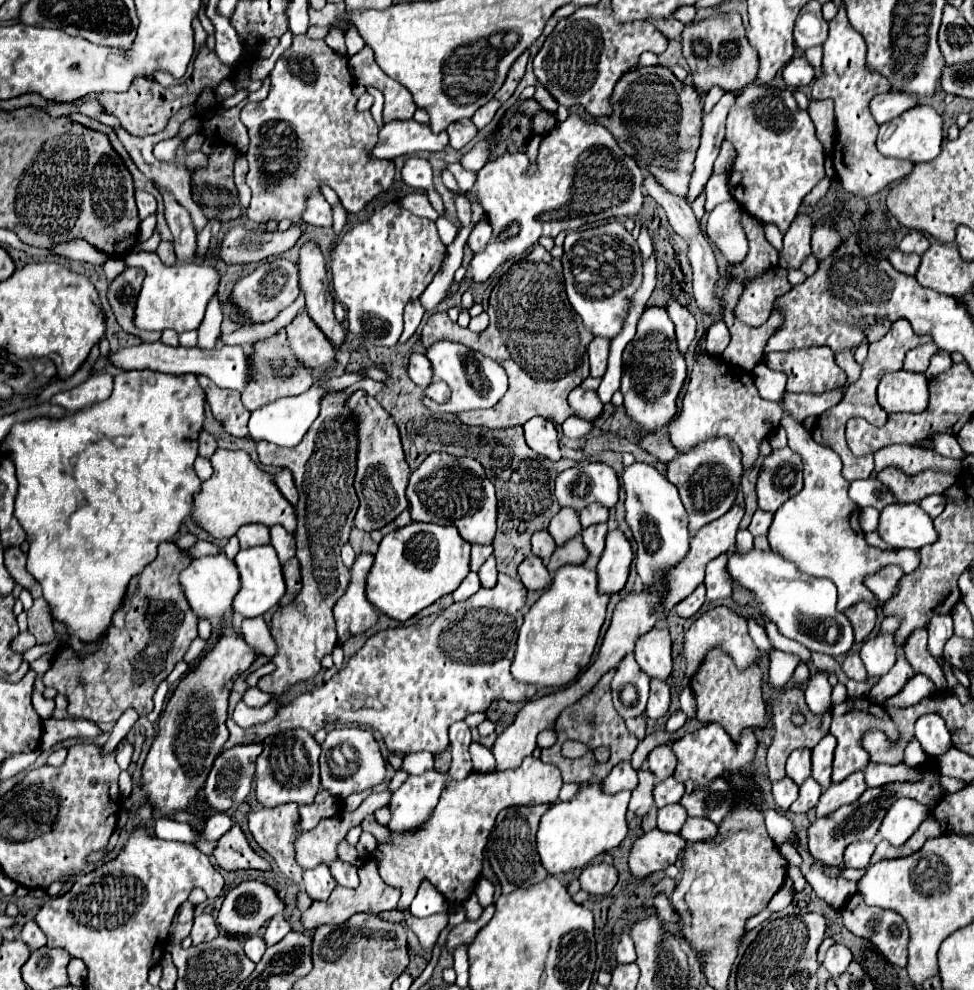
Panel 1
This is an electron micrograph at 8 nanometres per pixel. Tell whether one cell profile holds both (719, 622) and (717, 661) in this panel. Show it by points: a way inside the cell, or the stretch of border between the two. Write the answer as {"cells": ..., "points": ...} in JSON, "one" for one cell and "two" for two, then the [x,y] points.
{"cells":"two","points":[[699,669],[705,658],[707,658],[707,654],[714,649],[720,649],[721,652],[728,654],[733,659],[736,667]]}

